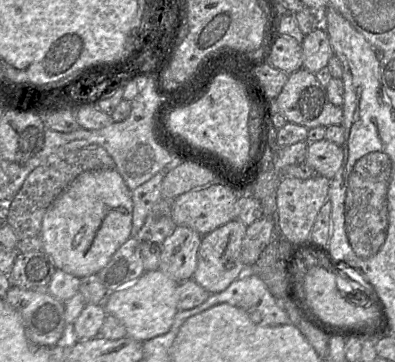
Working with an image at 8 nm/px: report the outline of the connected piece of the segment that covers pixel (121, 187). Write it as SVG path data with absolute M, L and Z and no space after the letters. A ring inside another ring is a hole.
M116 169L80 173L51 203L41 223L42 251L56 269L82 278L98 273L117 249L131 237L133 201L131 190Z

